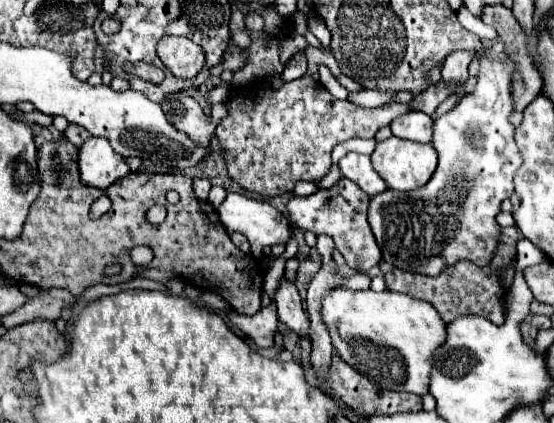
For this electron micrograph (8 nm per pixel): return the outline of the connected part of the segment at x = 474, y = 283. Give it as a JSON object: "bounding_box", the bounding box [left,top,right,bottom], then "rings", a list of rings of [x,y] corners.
{"bounding_box":[385,244,515,326],"rings":[[[499,244],[497,254],[495,254],[491,266],[487,266],[487,270],[475,266],[473,262],[459,262],[453,268],[447,268],[437,278],[429,278],[429,276],[421,276],[421,274],[403,272],[399,268],[393,268],[393,272],[385,274],[385,284],[387,284],[387,290],[391,290],[391,292],[403,292],[411,298],[427,300],[429,304],[435,306],[435,310],[441,314],[441,318],[445,322],[453,322],[459,316],[475,314],[475,316],[487,318],[499,326],[505,322],[505,304],[503,304],[505,290],[499,282],[499,272],[503,268],[507,268],[513,260],[515,260],[515,248],[509,244]]]}

